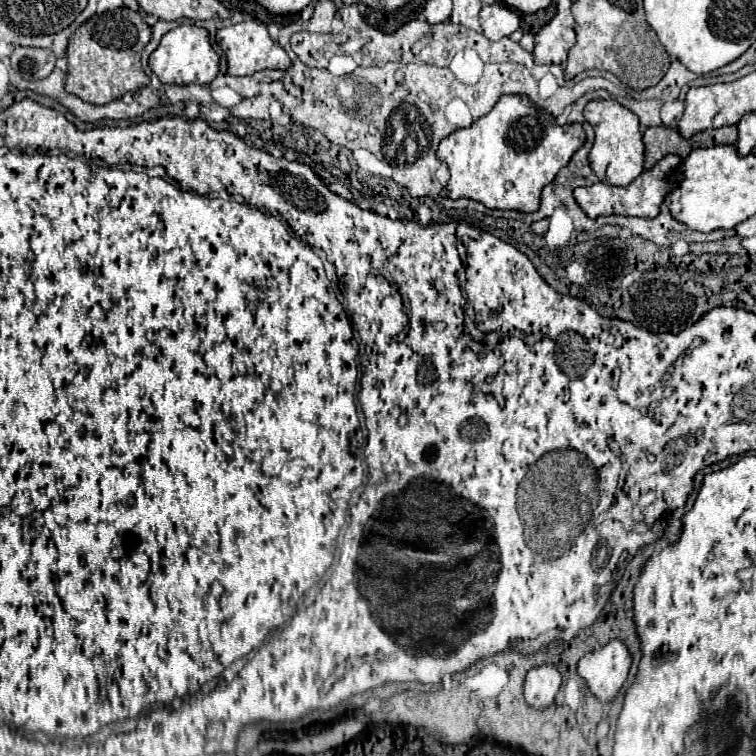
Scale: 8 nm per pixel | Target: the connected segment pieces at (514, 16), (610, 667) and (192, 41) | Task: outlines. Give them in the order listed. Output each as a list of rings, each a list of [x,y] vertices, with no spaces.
[[[501,4],[483,6],[481,14],[479,14],[479,22],[481,22],[483,34],[489,40],[501,40],[521,28],[521,24],[519,24],[521,16]]]
[[[611,640],[603,648],[585,654],[579,660],[577,672],[601,702],[613,702],[627,682],[631,662],[633,658],[627,646],[621,640]]]
[[[181,24],[161,38],[159,48],[149,56],[149,66],[157,78],[165,84],[207,86],[219,74],[219,56],[209,44],[209,34],[205,28],[193,24]]]

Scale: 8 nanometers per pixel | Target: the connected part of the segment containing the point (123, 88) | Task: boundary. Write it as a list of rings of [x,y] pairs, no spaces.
[[[131,8],[95,14],[69,38],[65,90],[89,104],[109,104],[127,92],[135,94],[149,84],[149,76],[141,68],[141,50],[149,40],[149,24]]]

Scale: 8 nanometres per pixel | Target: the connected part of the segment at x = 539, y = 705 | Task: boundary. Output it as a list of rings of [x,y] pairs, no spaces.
[[[539,666],[529,670],[525,678],[527,704],[537,710],[549,708],[559,692],[561,682],[563,682],[563,676],[555,666]]]

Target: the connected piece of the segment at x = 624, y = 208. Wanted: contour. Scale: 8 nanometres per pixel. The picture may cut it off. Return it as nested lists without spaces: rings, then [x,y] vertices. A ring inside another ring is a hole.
[[[665,156],[661,162],[657,162],[651,170],[645,170],[637,180],[633,180],[629,186],[609,186],[605,182],[597,182],[589,188],[577,188],[573,192],[577,204],[583,208],[583,212],[589,218],[607,216],[607,214],[623,214],[623,216],[639,216],[639,218],[655,218],[659,214],[659,206],[667,192],[673,188],[673,182],[669,176],[679,168],[681,158],[677,156]]]

